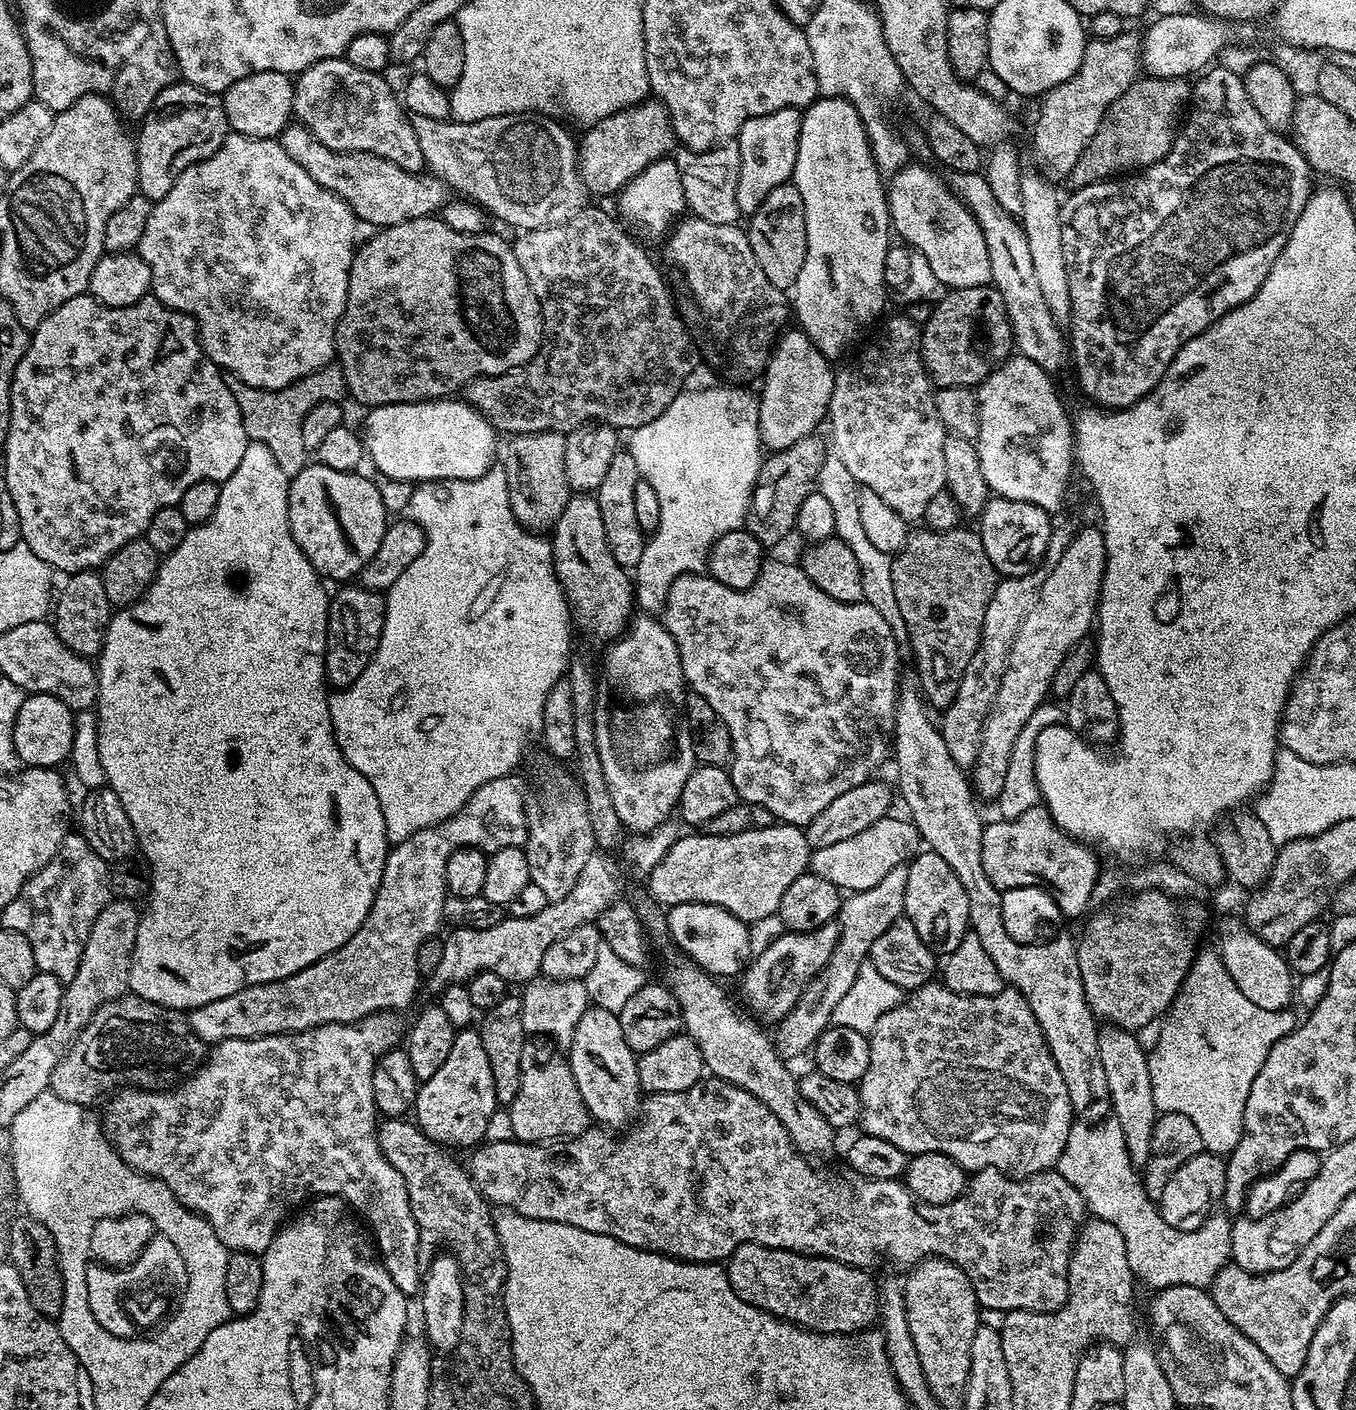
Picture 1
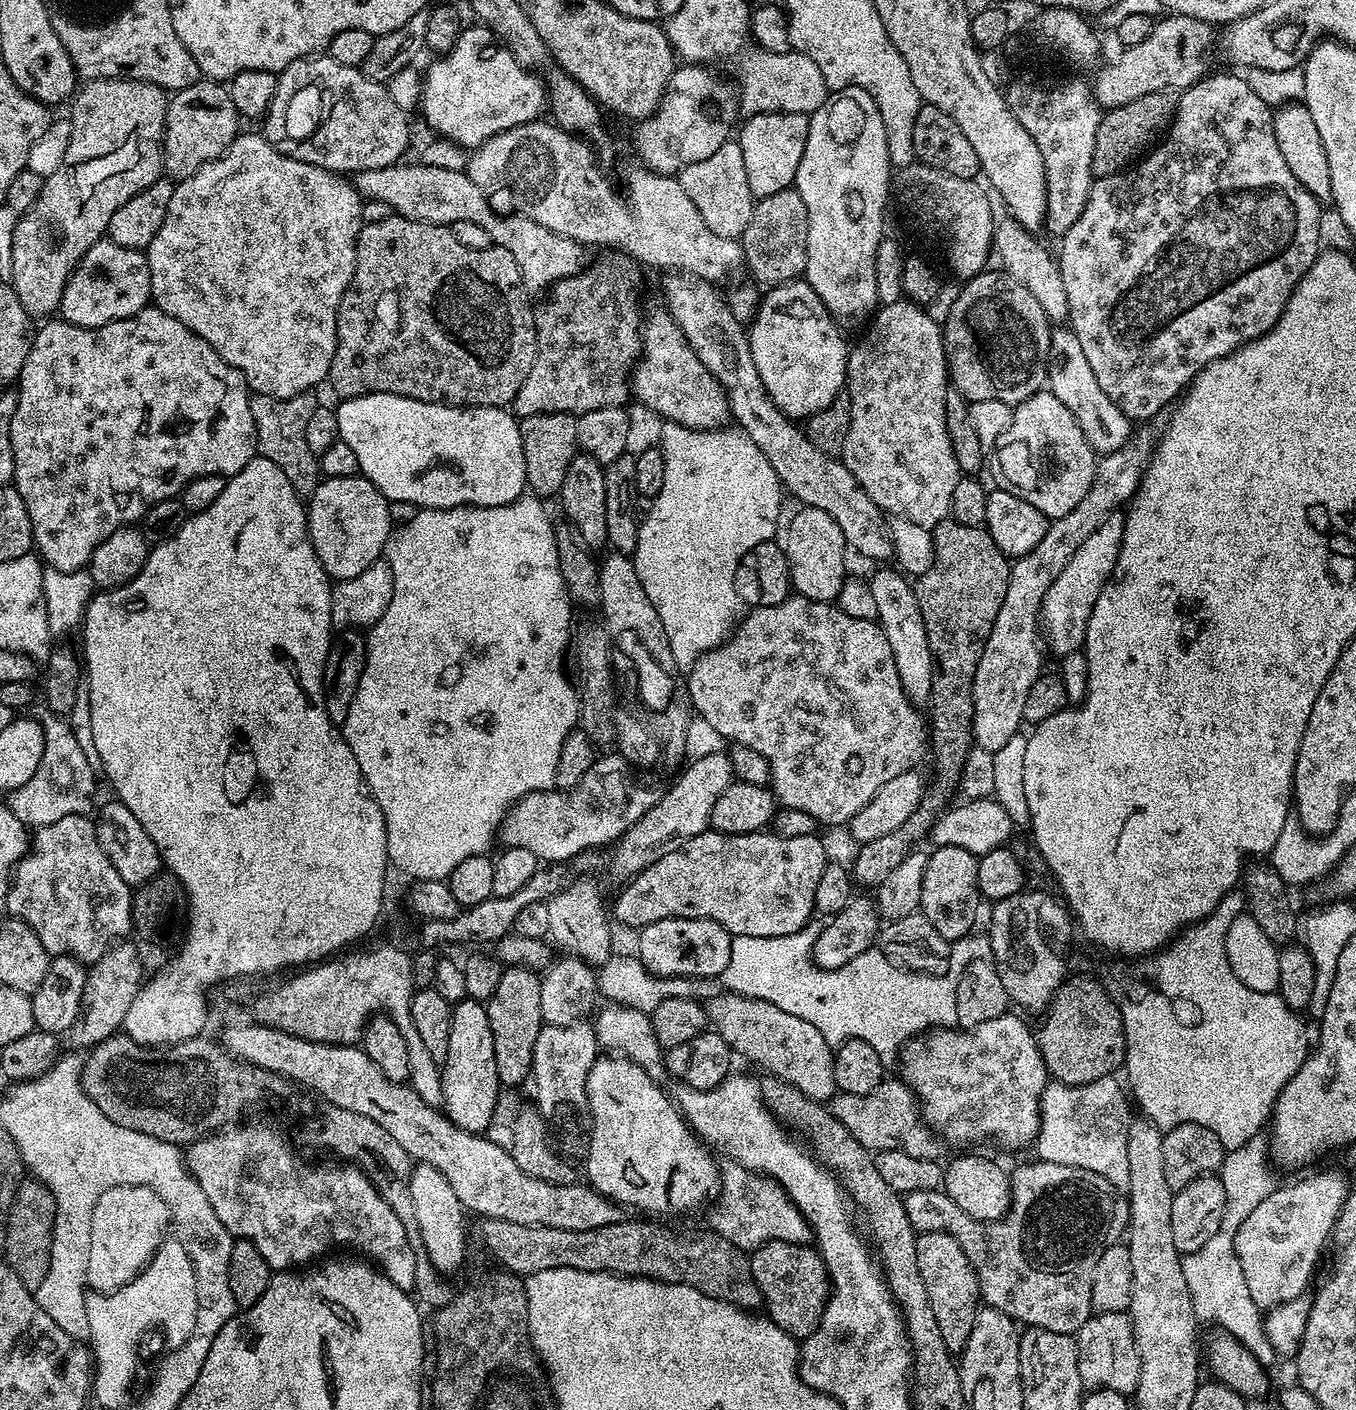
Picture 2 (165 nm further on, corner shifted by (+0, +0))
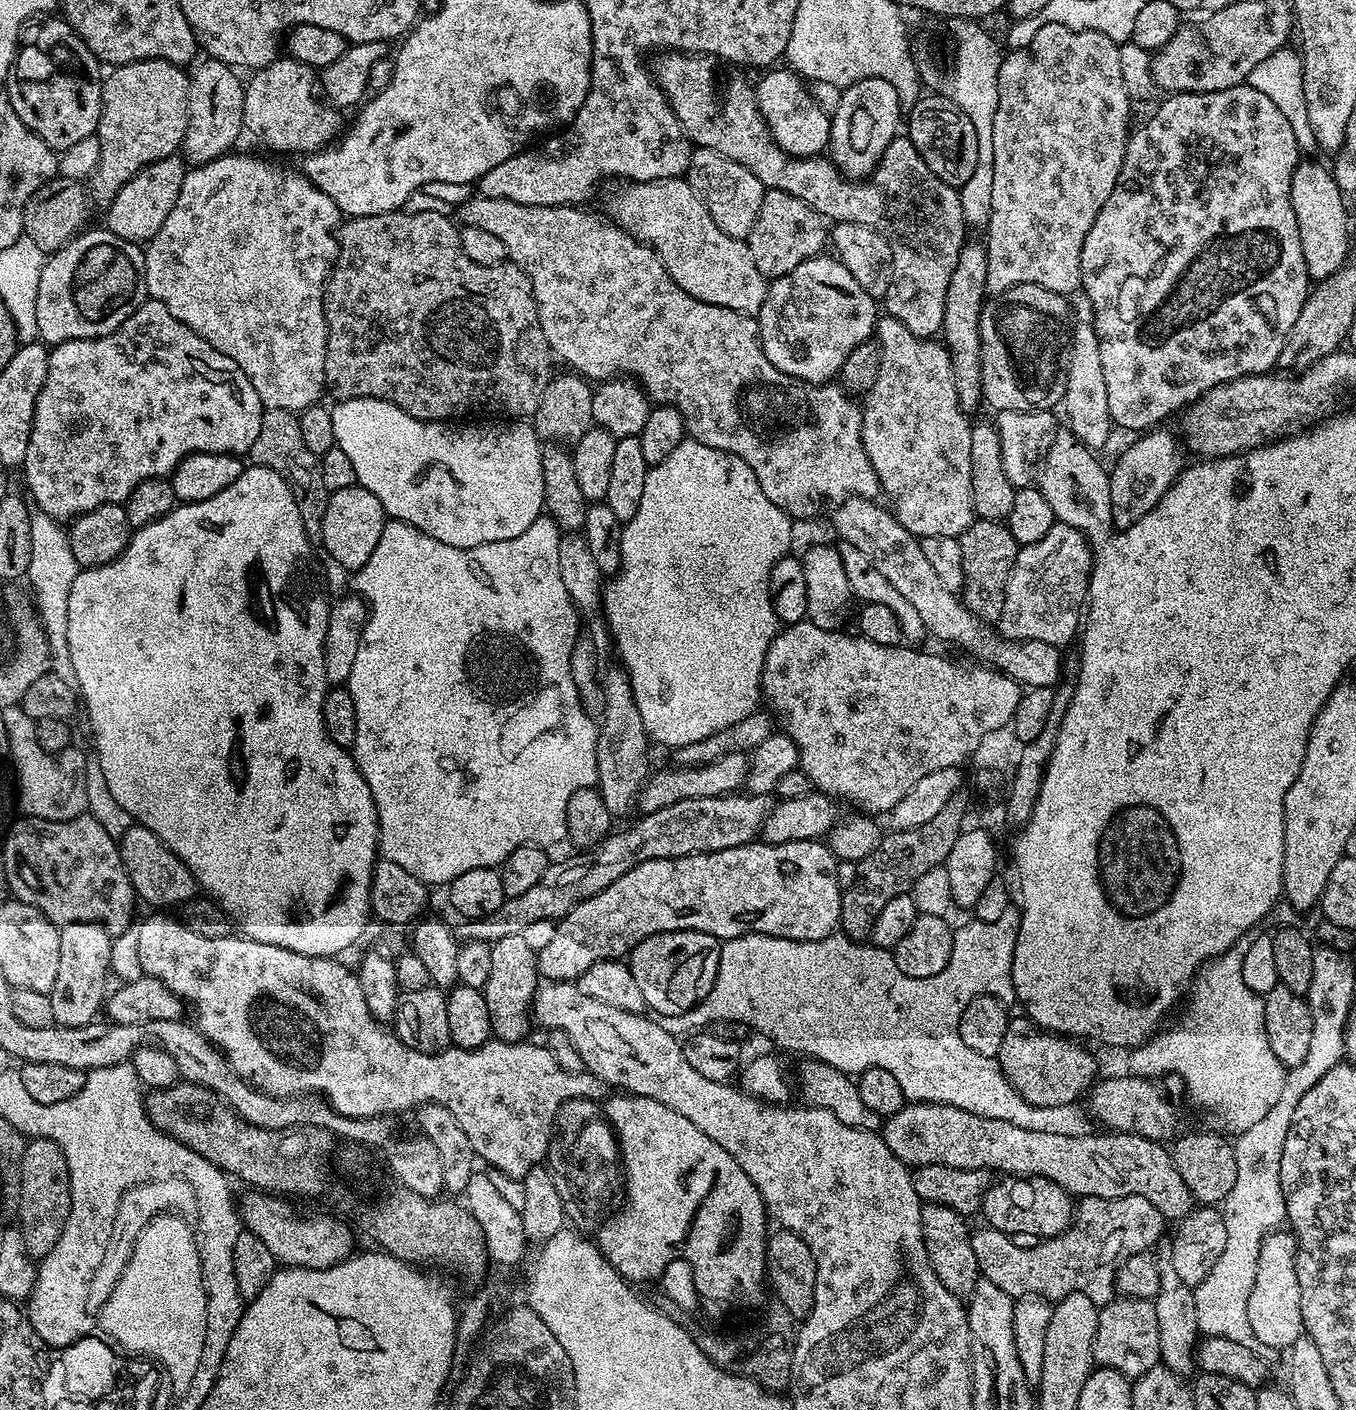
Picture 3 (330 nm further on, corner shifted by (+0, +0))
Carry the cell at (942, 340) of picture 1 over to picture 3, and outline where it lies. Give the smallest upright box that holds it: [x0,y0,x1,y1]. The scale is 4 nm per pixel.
[980,284,1074,413]

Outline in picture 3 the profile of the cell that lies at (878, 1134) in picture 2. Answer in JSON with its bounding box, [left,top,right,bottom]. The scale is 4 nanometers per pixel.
[882,1102,1194,1222]

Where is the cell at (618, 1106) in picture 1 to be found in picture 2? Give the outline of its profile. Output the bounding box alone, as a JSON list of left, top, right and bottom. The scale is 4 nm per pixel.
[586,1054,721,1218]

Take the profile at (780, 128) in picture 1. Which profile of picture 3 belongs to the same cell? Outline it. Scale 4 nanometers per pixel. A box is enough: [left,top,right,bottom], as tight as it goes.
[754,66,832,156]

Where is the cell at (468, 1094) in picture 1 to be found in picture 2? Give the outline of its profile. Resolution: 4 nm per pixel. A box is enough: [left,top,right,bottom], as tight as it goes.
[440,1000,502,1134]

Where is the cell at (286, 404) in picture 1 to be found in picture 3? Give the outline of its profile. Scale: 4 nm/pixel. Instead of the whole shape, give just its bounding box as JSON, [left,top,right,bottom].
[250,409,330,541]

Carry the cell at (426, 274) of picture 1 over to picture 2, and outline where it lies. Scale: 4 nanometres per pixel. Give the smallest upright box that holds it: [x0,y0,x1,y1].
[327,214,538,408]

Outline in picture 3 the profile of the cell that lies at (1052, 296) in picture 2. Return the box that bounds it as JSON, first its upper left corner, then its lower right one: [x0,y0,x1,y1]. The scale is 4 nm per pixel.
[1062,298,1114,450]

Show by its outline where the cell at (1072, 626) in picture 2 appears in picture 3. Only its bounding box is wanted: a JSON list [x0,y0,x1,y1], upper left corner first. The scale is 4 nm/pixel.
[1108,430,1185,530]

